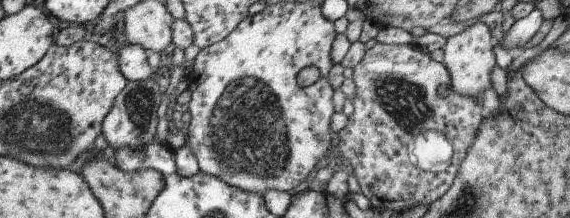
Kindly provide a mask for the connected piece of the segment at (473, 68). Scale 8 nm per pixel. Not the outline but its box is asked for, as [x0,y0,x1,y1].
[443,21,496,97]

